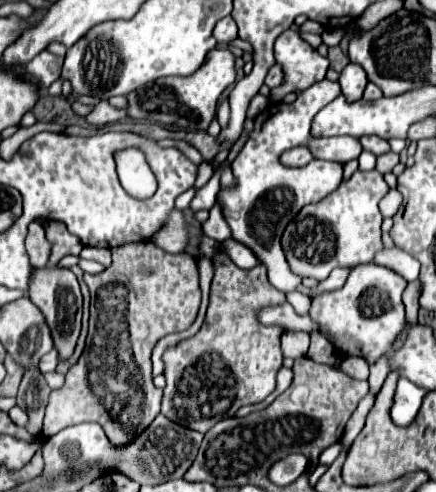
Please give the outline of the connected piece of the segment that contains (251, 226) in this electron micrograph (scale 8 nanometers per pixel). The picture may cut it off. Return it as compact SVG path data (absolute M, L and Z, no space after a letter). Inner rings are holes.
M322 79L318 83L314 83L310 89L304 89L298 93L296 101L286 105L286 103L276 103L276 105L270 105L264 113L260 113L254 121L254 131L250 133L250 139L246 141L244 149L238 153L238 157L234 159L234 183L232 187L222 187L218 191L218 197L216 201L220 203L222 207L222 215L232 231L232 239L240 241L242 245L246 245L262 265L266 265L266 271L268 271L268 281L280 289L280 291L294 291L296 285L300 285L300 277L294 275L284 259L284 251L280 247L280 237L286 229L286 225L298 215L298 211L308 205L308 203L318 203L320 199L326 197L326 193L332 193L340 181L342 181L342 165L340 163L346 163L350 159L358 159L358 155L362 153L362 147L360 143L372 143L372 153L374 155L382 155L382 153L388 153L390 151L390 145L388 141L380 139L380 137L362 137L360 141L354 139L354 137L322 137L322 139L316 139L310 134L310 128L314 115L326 105L330 103L334 97L340 95L340 85L334 83L334 81L328 81L328 79ZM304 145L310 149L310 153L314 155L314 161L310 161L308 165L300 167L300 169L290 169L290 167L284 167L278 157L282 151L291 149L296 146Z

